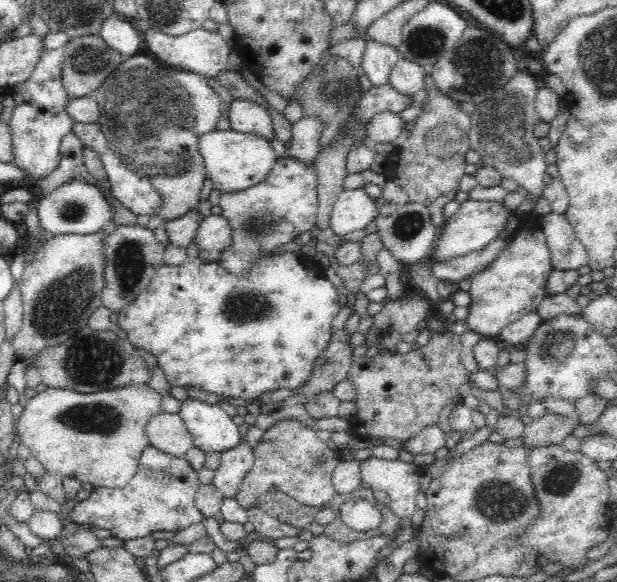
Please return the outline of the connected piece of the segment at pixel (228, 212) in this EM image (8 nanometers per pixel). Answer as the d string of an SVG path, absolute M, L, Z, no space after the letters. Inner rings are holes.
M286 157L278 158L270 174L256 185L248 187L244 191L221 192L219 205L222 208L222 216L232 227L232 245L221 251L218 260L220 266L234 275L243 274L247 267L257 260L257 257L277 253L278 247L282 244L294 240L300 234L311 231L311 228L316 224L318 211L316 185L318 182L313 165Z

